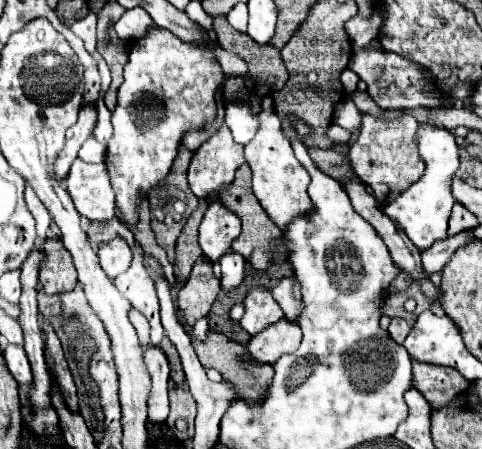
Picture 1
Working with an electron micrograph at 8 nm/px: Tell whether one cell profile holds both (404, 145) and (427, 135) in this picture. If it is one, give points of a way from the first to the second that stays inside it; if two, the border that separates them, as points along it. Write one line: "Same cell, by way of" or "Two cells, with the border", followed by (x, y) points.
Two cells, with the border (379, 204), (393, 201), (400, 193), (403, 193), (416, 183), (424, 174), (425, 163), (419, 156), (416, 141), (418, 123)

